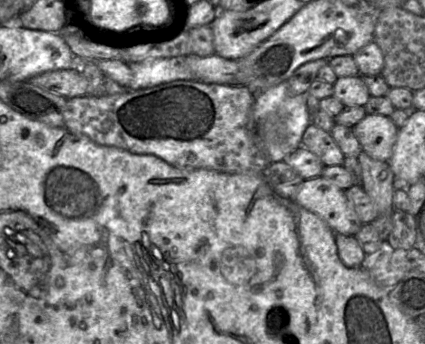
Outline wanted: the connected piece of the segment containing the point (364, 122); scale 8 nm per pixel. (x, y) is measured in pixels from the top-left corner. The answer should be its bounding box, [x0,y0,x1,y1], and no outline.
[352,114,398,162]

